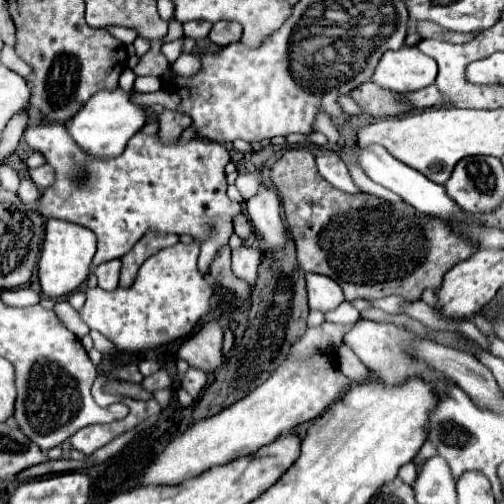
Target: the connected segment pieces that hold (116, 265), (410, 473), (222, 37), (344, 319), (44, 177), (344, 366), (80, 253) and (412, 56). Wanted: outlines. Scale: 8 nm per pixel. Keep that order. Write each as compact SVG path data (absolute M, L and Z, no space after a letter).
M111 260L97 266L95 274L99 278L99 286L103 290L115 290L119 286L119 272L121 272L121 260Z
M409 462L409 464L401 466L401 470L399 470L399 478L401 478L405 484L413 486L413 482L415 482L415 478L417 478L417 468L415 468L415 464Z
M221 20L221 22L213 24L213 28L211 28L211 32L209 32L209 38L211 38L215 44L219 44L219 46L227 46L227 44L237 42L237 40L241 38L241 32L243 32L241 24L229 22L229 20Z
M346 301L339 305L335 310L329 311L325 314L325 320L332 323L352 324L358 319L359 314L355 310L354 306Z
M43 164L39 168L31 168L27 170L27 176L35 182L35 186L39 190L45 190L49 184L53 184L53 168L49 164Z
M342 344L338 351L338 362L343 374L351 380L356 382L368 380L369 371L367 367L360 363L359 358L345 344Z
M45 220L45 240L37 264L43 294L49 298L61 298L77 290L87 280L93 256L95 256L95 234L91 230L61 220Z
M403 46L381 56L371 82L395 94L409 94L435 82L437 62L419 52L417 46Z

